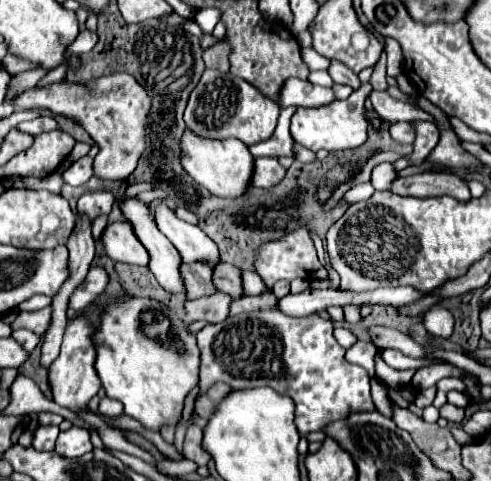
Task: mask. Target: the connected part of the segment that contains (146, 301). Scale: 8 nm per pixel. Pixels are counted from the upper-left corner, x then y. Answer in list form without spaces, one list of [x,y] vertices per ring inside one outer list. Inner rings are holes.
[[[133,296],[129,300],[117,300],[113,306],[107,306],[101,316],[101,326],[95,334],[97,342],[97,374],[109,398],[115,398],[123,404],[123,414],[141,422],[143,428],[159,432],[165,426],[177,426],[181,422],[185,398],[199,382],[199,364],[201,354],[195,340],[195,334],[185,328],[185,322],[167,306],[151,298]]]

